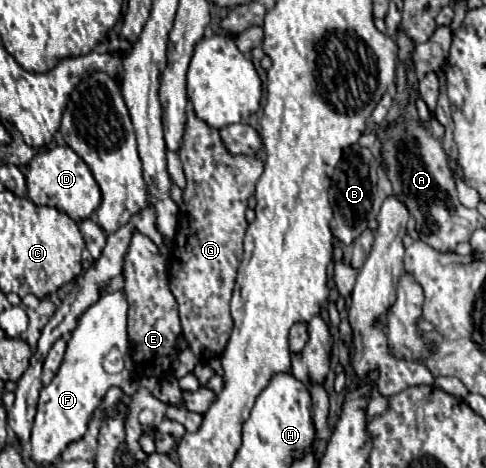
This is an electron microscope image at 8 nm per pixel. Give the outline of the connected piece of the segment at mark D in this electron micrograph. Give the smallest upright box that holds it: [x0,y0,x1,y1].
[27,146,101,220]

